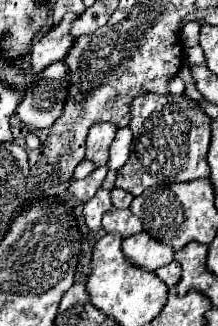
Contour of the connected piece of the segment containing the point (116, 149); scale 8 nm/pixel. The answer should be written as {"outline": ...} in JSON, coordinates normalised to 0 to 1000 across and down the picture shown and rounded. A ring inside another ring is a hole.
{"outline":[[[550,393],[505,448],[505,485],[486,497],[495,521],[541,521],[550,509],[569,509],[569,497],[587,491],[587,472],[596,472],[596,436],[606,436],[596,393]]]}

